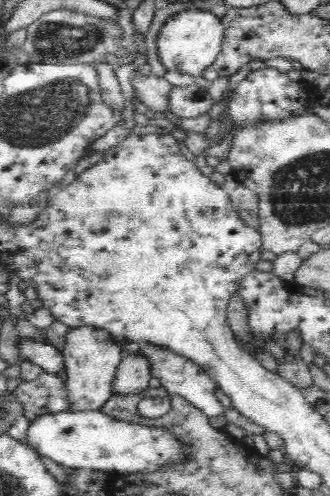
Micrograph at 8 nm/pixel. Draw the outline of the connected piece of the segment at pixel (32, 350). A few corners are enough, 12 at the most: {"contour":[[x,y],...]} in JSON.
{"contour":[[20,341],[24,360],[43,371],[66,370],[66,359],[44,341]]}

